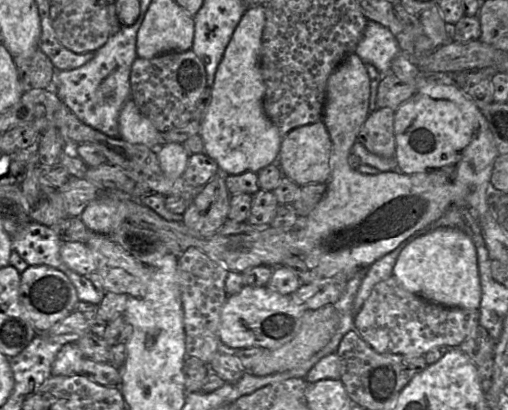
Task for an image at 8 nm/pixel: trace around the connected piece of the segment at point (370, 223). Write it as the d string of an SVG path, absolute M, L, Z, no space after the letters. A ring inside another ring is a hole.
M355 53L349 54L336 67L328 79L322 121L332 142L330 157L331 177L324 197L297 226L298 248L306 266L336 270L336 274L352 274L371 266L384 255L395 250L417 231L438 220L455 202L466 202L466 188L447 177L434 174L405 174L399 170L380 171L368 175L350 167L348 158L360 129L367 120L370 100L370 78L365 62Z

